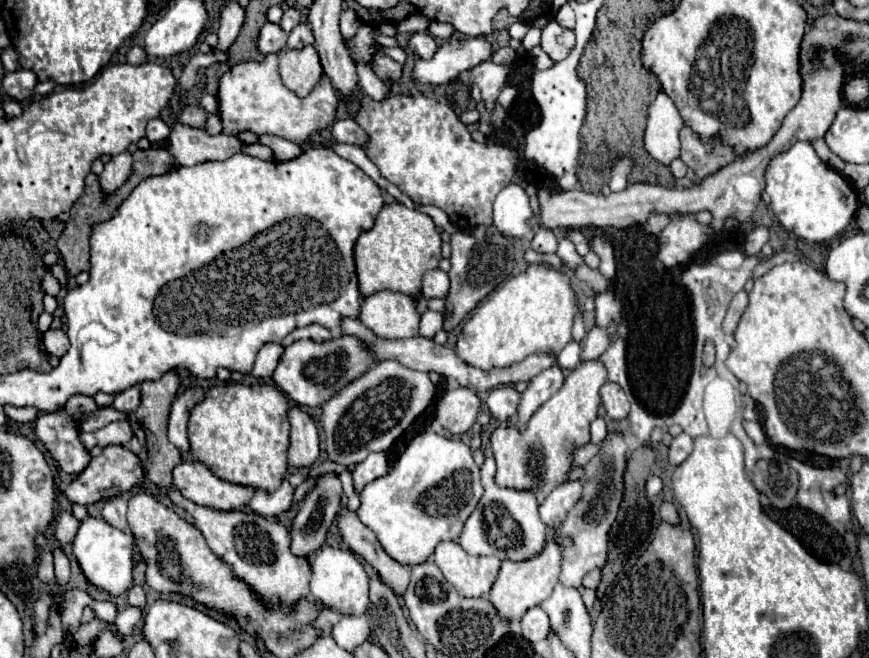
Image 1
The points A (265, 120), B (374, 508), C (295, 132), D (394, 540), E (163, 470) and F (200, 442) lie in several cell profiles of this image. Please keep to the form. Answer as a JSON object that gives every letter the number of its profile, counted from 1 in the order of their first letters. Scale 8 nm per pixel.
{"A":1,"B":2,"C":1,"D":2,"E":3,"F":4}

